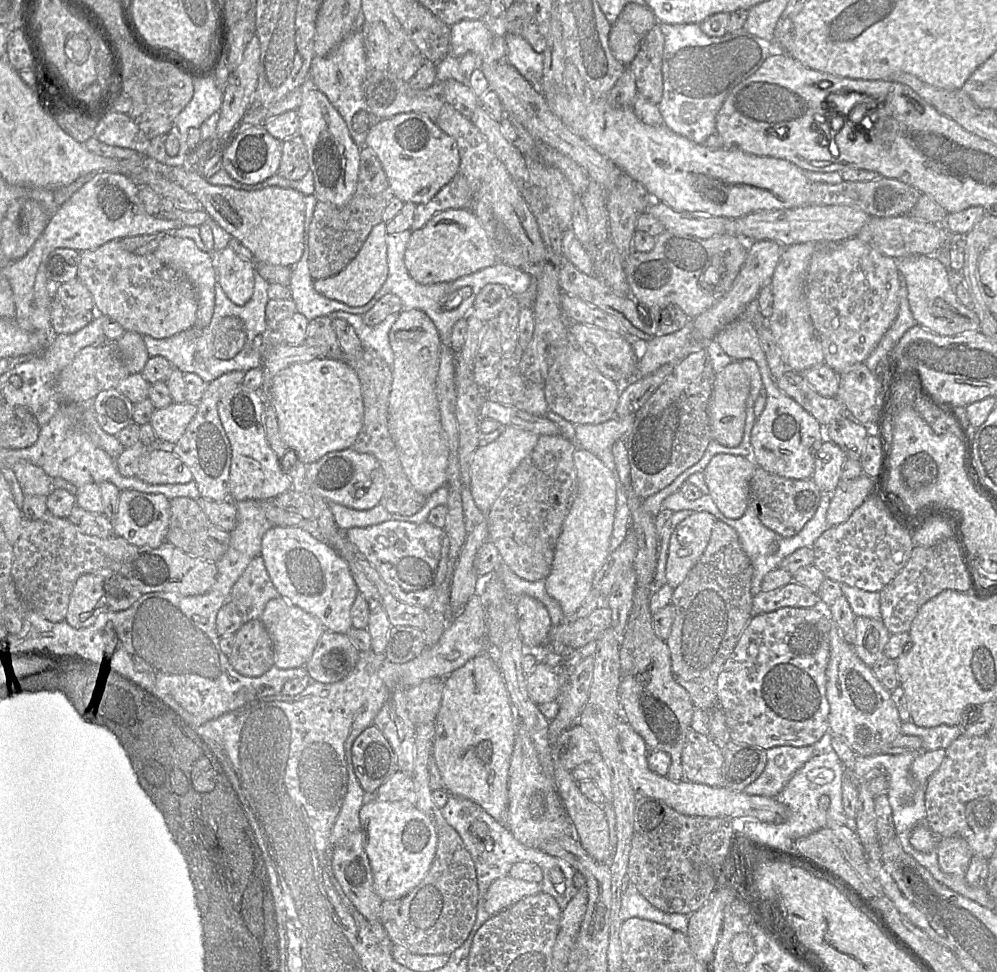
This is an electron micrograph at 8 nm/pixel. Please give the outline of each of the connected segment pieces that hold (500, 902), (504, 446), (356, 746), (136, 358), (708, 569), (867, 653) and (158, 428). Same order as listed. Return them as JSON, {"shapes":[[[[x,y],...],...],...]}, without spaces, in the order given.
{"shapes":[[[[505,876],[494,880],[485,894],[485,910],[496,915],[511,907],[522,898],[538,894],[542,891],[542,883],[528,882]]],[[[503,426],[503,433],[494,442],[479,445],[470,465],[470,488],[476,506],[486,516],[511,475],[520,463],[533,451],[539,435],[515,426]]],[[[374,725],[354,740],[351,757],[354,774],[366,793],[375,793],[398,770],[392,747]]],[[[124,331],[113,343],[129,373],[141,373],[150,358],[142,335],[133,331]]],[[[717,520],[708,545],[685,580],[674,589],[676,616],[666,643],[674,679],[686,689],[695,708],[710,712],[718,706],[717,678],[753,616],[753,566],[742,550],[737,532]]],[[[855,617],[855,642],[853,649],[857,656],[868,667],[874,665],[884,656],[883,649],[890,633],[882,620],[866,617]]],[[[175,402],[165,408],[155,409],[150,424],[158,441],[164,446],[175,445],[185,433],[197,410],[196,404]]]]}

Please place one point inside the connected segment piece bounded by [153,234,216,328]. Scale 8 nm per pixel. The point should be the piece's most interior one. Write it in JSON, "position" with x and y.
{"position":[180,253]}

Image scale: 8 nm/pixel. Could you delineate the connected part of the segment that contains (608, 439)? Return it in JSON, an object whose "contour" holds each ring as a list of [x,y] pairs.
{"contour":[[[548,411],[544,417],[558,425],[562,437],[576,441],[581,448],[598,457],[612,472],[617,472],[612,446],[618,440],[625,441],[636,419],[636,415],[614,416],[601,424],[573,425],[553,411]]]}

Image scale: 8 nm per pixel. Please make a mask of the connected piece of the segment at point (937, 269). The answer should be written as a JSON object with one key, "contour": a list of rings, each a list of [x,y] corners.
{"contour":[[[920,254],[894,259],[907,287],[909,307],[918,325],[941,336],[979,331],[977,314],[959,302],[950,281],[950,272],[935,255]]]}

